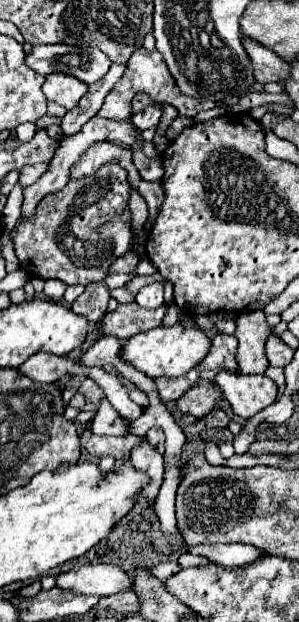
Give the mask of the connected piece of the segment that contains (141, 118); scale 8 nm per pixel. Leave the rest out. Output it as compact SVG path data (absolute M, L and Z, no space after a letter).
M157 105L155 109L145 109L143 113L135 113L131 119L139 131L145 131L145 129L155 129L159 117L161 117L161 105Z

